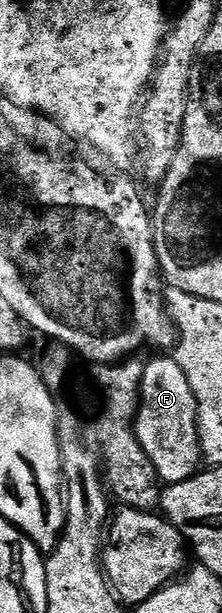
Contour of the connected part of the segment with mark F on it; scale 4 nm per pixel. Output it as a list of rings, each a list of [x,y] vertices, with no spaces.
[[[176,358],[153,359],[145,367],[145,372],[139,375],[139,406],[135,416],[135,430],[137,440],[143,445],[147,457],[151,457],[151,465],[155,465],[157,478],[162,484],[168,485],[187,481],[197,474],[202,466],[201,442],[199,441],[199,429],[197,428],[197,402],[191,393],[191,385],[179,369]]]

